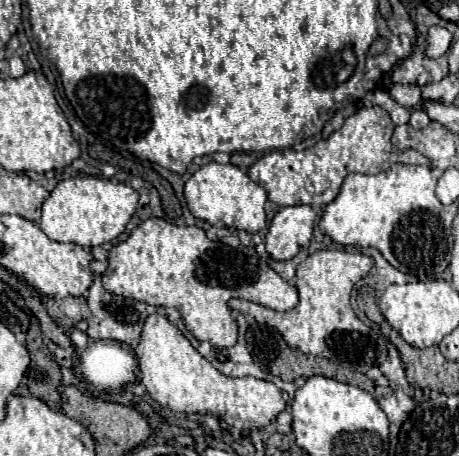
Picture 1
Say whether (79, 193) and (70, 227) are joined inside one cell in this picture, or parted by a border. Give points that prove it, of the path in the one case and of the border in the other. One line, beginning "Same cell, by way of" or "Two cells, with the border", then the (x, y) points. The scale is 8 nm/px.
Same cell, by way of (75, 210)

